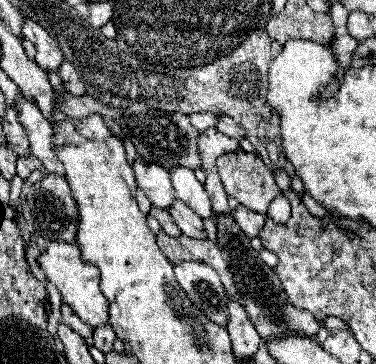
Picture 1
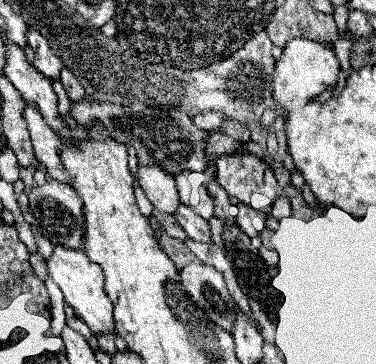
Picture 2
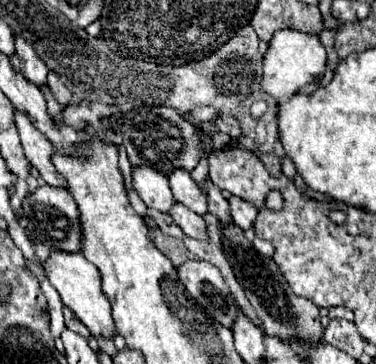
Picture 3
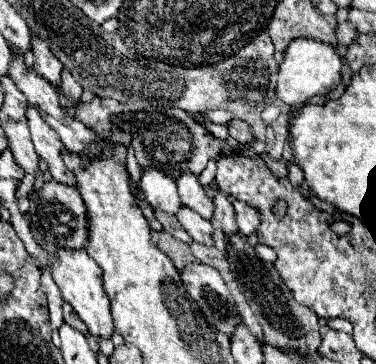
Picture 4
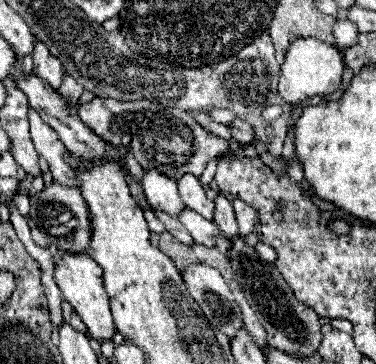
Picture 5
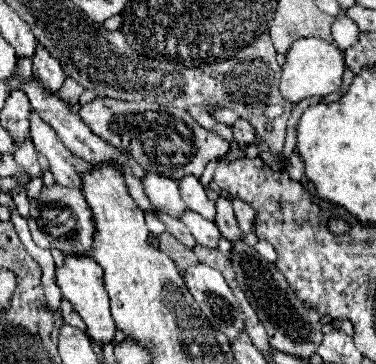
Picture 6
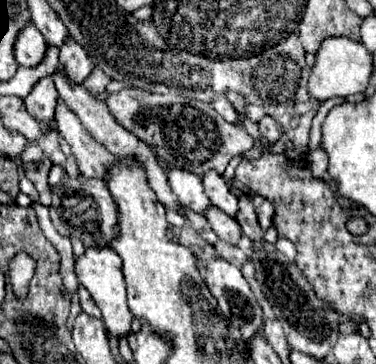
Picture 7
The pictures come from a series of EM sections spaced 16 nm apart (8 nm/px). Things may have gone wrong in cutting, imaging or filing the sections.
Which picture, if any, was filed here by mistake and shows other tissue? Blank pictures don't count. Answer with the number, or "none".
none

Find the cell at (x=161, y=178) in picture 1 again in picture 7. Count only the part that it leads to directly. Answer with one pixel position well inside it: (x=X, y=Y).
(x=190, y=190)

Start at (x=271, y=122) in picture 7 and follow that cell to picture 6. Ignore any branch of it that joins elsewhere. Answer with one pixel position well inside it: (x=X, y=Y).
(x=245, y=133)

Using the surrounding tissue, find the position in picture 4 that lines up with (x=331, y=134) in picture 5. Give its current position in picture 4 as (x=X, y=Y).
(x=331, y=134)

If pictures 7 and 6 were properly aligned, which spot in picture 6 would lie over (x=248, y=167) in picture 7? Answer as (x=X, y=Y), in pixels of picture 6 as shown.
(x=225, y=171)

